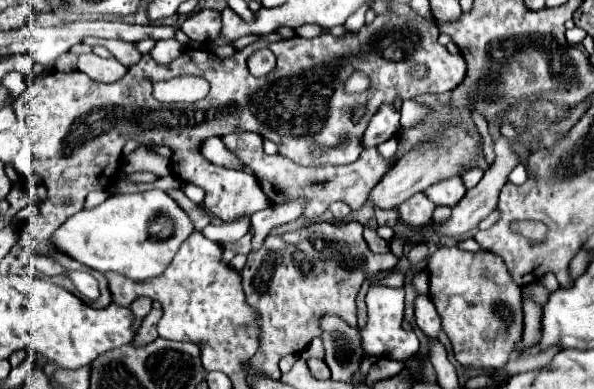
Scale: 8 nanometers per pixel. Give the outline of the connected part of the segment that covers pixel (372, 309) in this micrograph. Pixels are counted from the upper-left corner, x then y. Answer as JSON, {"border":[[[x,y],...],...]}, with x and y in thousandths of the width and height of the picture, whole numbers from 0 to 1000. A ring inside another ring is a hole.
{"border":[[[628,730],[618,756],[618,797],[621,797],[621,823],[618,838],[608,848],[611,869],[611,895],[618,915],[635,915],[648,910],[655,920],[682,931],[692,915],[705,910],[705,874],[695,848],[678,848],[678,766],[682,751],[678,740],[658,740],[658,735],[641,735]]]}

